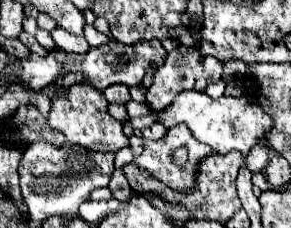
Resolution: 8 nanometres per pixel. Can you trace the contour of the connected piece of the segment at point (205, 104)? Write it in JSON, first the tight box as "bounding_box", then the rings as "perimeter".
{"bounding_box":[155,91,273,155],"perimeter":[[[183,91],[181,95],[177,95],[177,99],[167,109],[163,109],[155,121],[167,129],[185,123],[195,135],[195,139],[213,147],[215,153],[239,151],[243,155],[247,155],[249,149],[259,141],[259,137],[265,137],[265,133],[273,125],[271,117],[249,97],[239,97],[239,99],[219,97],[215,101],[207,93],[199,93],[199,91]]]}

